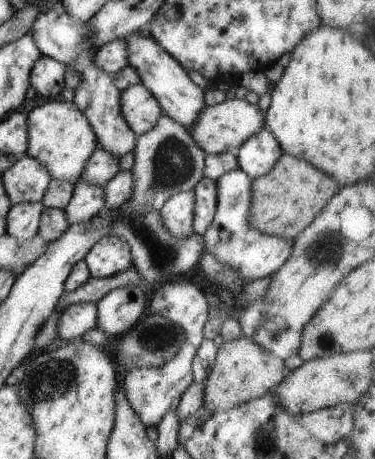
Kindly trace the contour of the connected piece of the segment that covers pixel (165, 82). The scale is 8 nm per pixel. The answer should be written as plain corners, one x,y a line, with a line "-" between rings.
141,31
125,36
126,46
129,50
130,67
134,67
141,76
141,83
157,98
162,112
175,120
187,130
194,128
198,117
206,110
206,91
197,86
189,77
182,65
169,55
152,36
144,37

